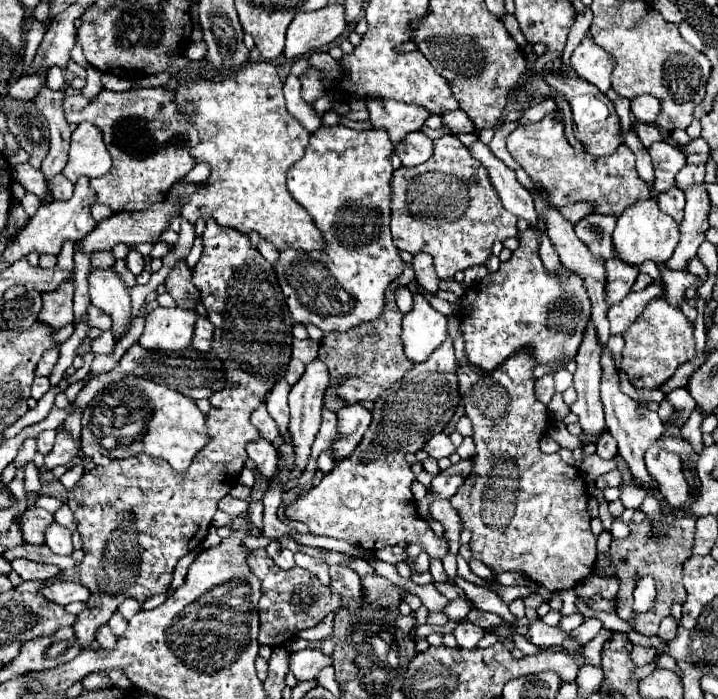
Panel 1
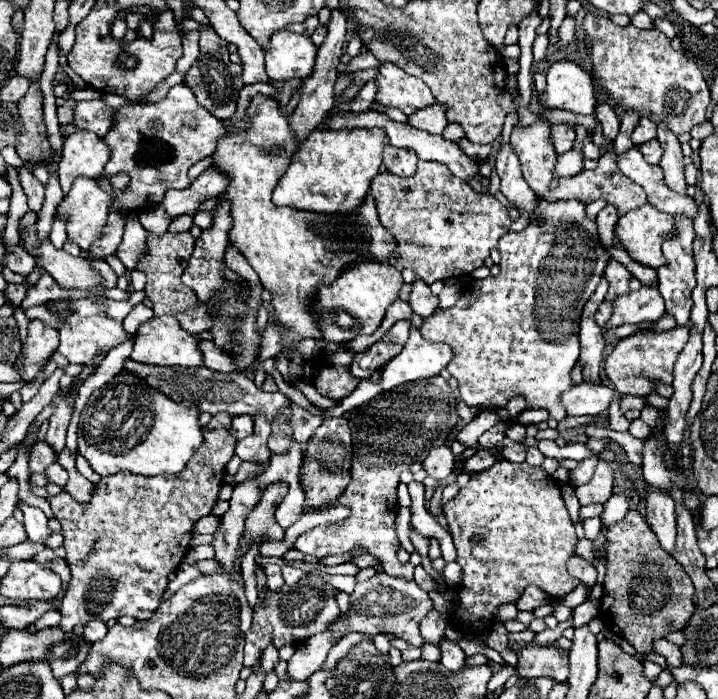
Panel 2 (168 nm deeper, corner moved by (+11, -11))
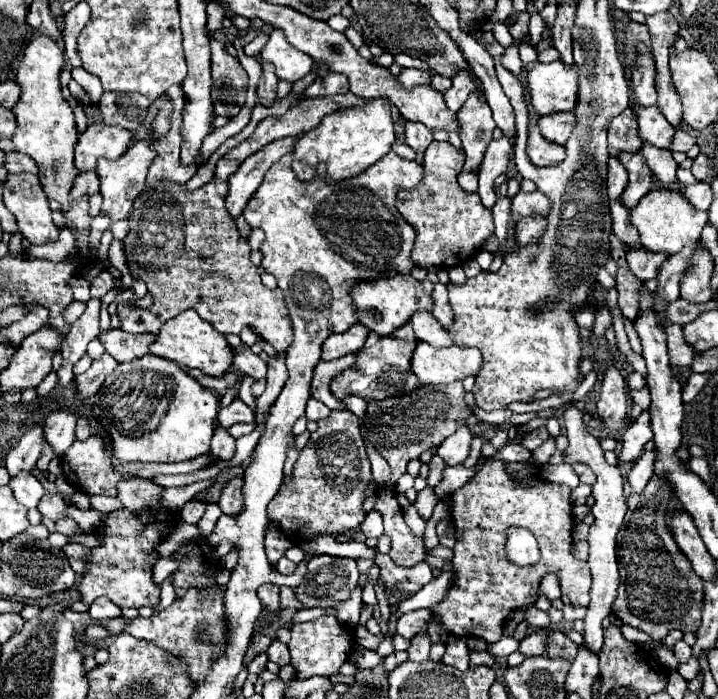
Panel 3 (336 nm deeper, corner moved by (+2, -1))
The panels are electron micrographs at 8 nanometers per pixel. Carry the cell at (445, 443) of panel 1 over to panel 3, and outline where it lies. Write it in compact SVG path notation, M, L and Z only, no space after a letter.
M460 426L452 436L448 436L442 446L436 450L436 454L446 462L446 464L462 464L468 454L470 454L470 442L474 434L470 432L468 426Z

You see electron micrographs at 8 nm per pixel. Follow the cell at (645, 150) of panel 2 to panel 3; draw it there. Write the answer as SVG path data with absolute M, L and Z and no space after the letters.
M676 130L676 134L674 134L674 142L672 142L672 152L676 150L676 152L688 152L692 146L696 144L696 136L694 134L690 134L690 132L686 132L686 130Z

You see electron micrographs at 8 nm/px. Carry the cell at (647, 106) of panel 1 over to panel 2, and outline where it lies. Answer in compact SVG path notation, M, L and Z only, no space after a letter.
M639 118L633 134L631 134L631 140L633 144L643 144L643 142L649 142L657 136L657 124L653 124L649 118Z

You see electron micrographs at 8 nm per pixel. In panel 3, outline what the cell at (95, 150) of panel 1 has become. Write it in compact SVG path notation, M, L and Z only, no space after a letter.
M94 124L80 134L76 146L76 166L80 172L94 170L98 158L120 158L130 146L132 134L118 126Z

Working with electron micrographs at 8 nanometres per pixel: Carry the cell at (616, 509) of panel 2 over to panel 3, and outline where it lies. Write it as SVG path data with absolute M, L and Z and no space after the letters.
M642 452L642 456L636 460L636 464L632 466L632 470L628 472L628 480L632 486L632 492L642 492L644 486L648 484L648 480L654 474L654 452Z

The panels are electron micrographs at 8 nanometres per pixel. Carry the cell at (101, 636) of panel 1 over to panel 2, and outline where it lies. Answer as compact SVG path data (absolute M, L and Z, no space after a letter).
M89 622L89 624L85 626L85 640L91 642L91 644L103 640L105 634L107 634L107 626L105 626L103 622Z

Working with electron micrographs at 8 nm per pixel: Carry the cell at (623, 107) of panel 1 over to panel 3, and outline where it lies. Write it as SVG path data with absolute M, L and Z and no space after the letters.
M626 108L612 120L608 130L608 142L610 142L608 150L614 158L618 158L620 152L636 154L642 148L642 140L638 138L638 124L630 108Z

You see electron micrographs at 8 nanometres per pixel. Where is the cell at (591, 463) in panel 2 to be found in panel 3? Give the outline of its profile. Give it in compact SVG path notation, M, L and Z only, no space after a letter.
M574 464L574 472L578 474L580 482L584 482L584 484L588 484L588 486L594 484L594 472L592 472L586 464Z

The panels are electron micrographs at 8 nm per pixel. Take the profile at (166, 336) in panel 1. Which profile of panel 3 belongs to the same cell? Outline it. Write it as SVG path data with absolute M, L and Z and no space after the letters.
M192 308L186 312L180 312L176 318L162 324L160 334L156 336L156 342L150 344L150 352L160 358L172 360L180 366L198 368L208 376L224 376L224 374L232 372L234 354L232 354L232 348L228 346L226 338L210 322L202 320L196 314L196 310L192 310Z

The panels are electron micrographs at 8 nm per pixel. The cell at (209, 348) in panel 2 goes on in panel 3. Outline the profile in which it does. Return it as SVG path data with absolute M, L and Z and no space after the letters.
M244 346L240 352L234 352L234 356L234 370L246 372L246 376L252 376L254 380L266 378L266 364L250 348Z

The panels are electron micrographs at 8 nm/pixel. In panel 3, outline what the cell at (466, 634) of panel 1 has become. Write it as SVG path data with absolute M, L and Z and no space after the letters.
M450 638L442 662L464 672L468 668L468 646L466 646L466 638Z

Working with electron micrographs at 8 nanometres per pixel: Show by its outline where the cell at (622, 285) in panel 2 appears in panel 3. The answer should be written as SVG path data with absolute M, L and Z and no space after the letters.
M632 248L628 254L626 254L626 260L628 260L628 266L630 266L630 272L646 282L646 280L652 280L652 278L658 278L658 272L660 272L660 266L666 262L668 254L666 252L650 252L646 248Z

